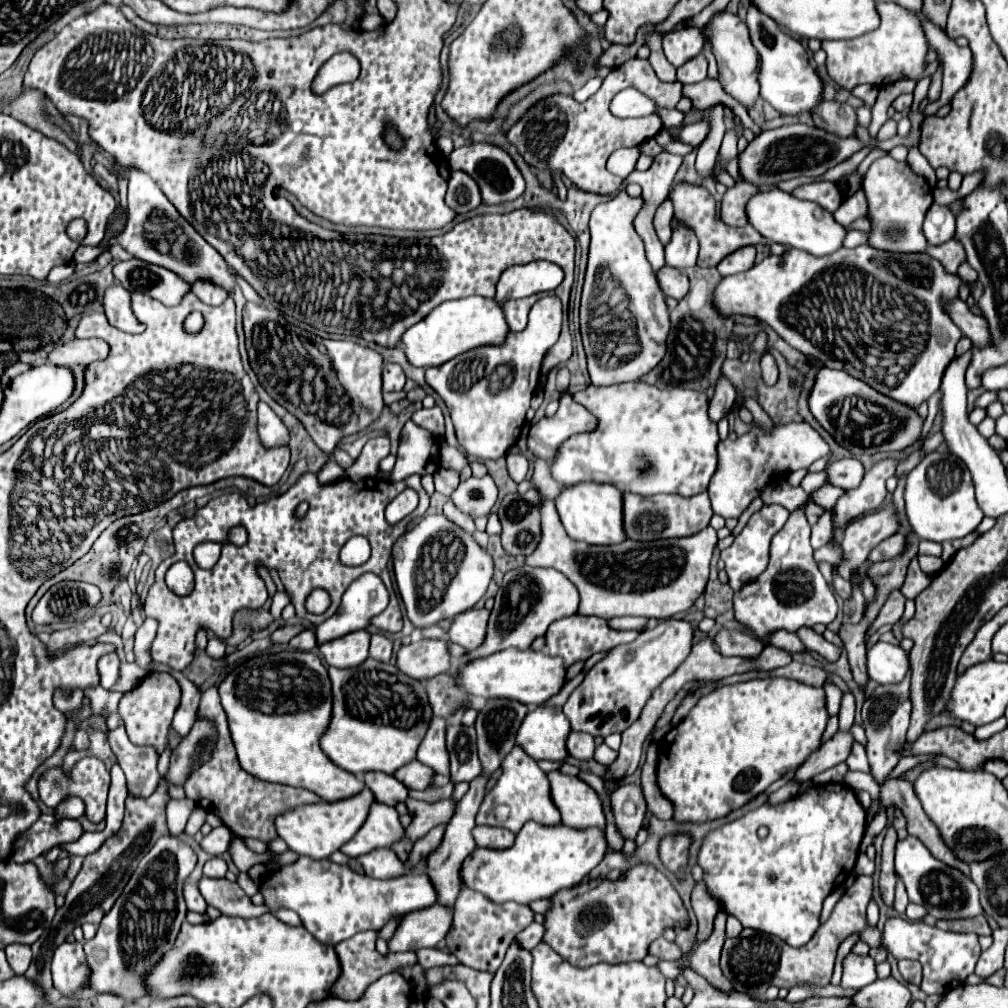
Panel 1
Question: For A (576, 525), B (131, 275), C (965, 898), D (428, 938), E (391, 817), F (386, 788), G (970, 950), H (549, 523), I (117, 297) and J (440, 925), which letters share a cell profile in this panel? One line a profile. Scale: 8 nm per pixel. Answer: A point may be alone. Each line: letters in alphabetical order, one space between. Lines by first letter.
A
B
C
D J
E
F
G
H
I

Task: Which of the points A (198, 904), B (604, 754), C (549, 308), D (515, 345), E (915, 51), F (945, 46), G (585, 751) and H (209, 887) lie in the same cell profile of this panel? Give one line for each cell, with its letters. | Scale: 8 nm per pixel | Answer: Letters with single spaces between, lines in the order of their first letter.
A
B
C D
E
F
G
H

